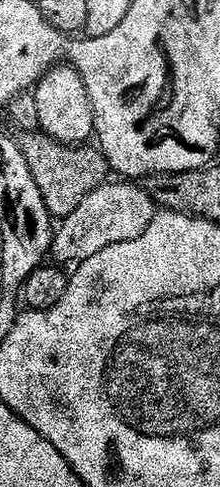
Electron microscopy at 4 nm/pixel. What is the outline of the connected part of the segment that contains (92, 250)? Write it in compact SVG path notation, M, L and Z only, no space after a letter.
M105 183L92 191L69 217L63 218L64 225L55 230L50 252L51 260L60 267L75 267L81 261L90 259L90 255L98 255L98 251L106 251L106 247L114 247L116 243L130 243L138 239L146 227L156 218L158 206L149 194L136 183Z

